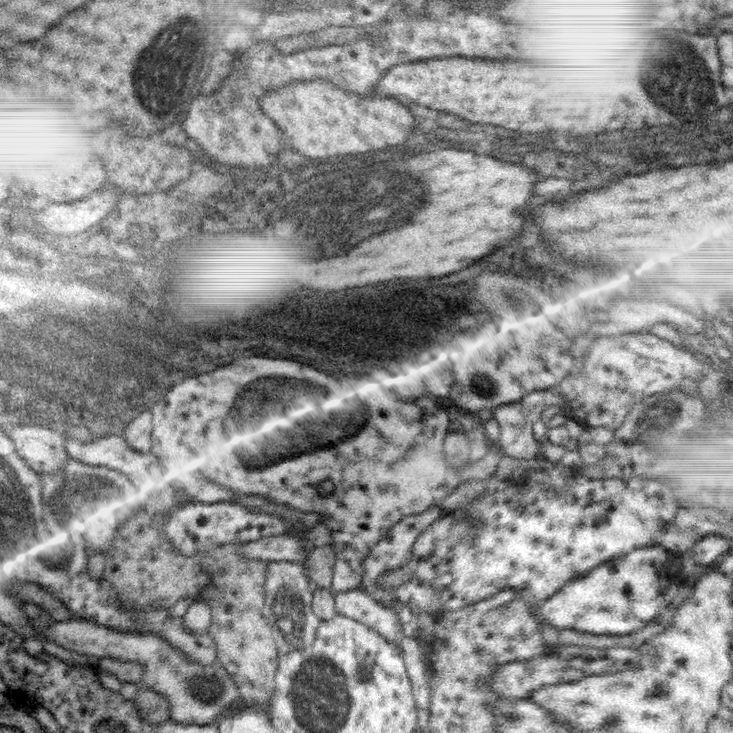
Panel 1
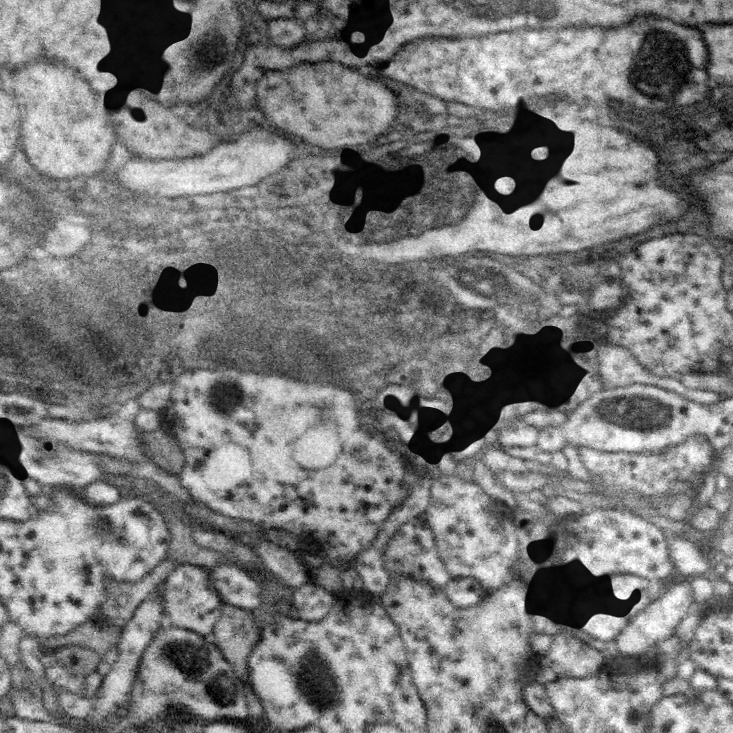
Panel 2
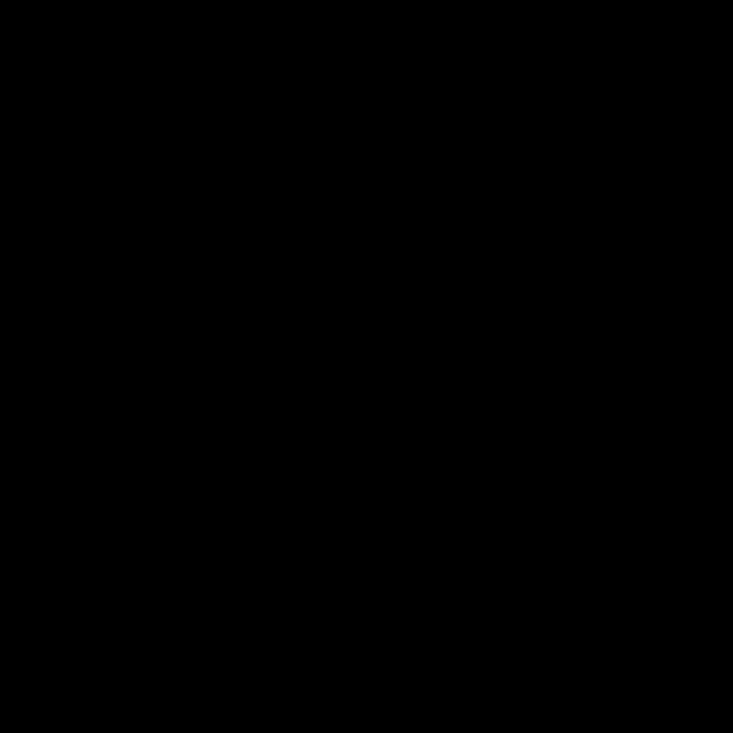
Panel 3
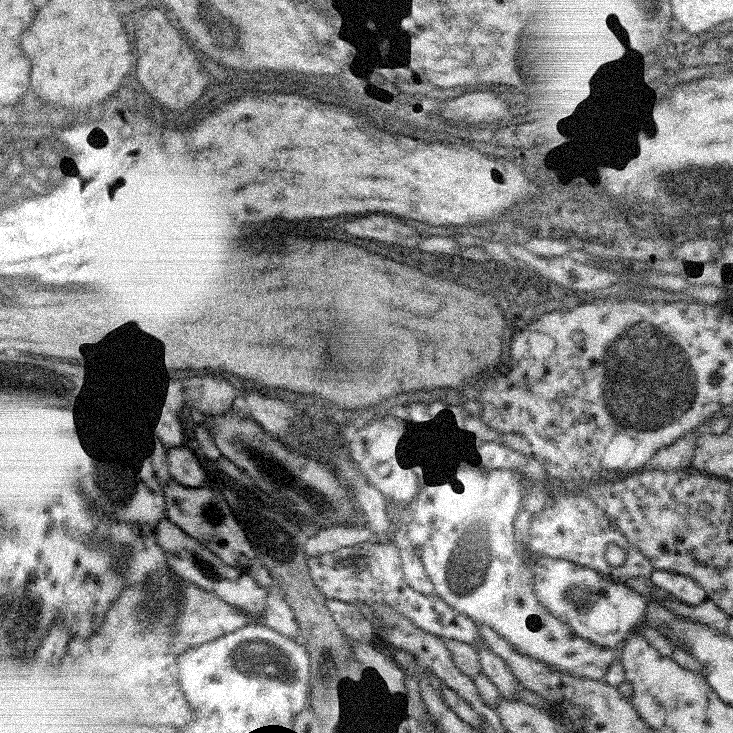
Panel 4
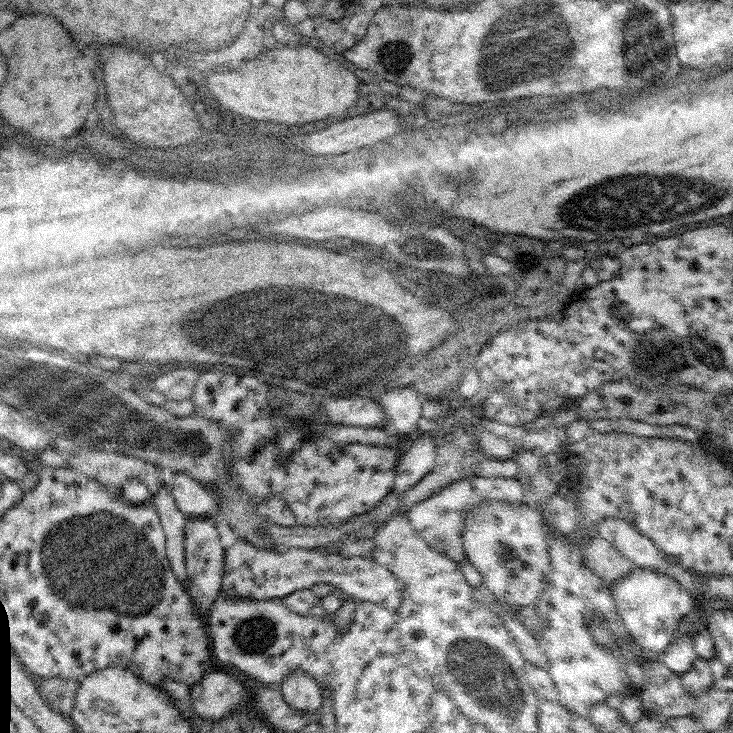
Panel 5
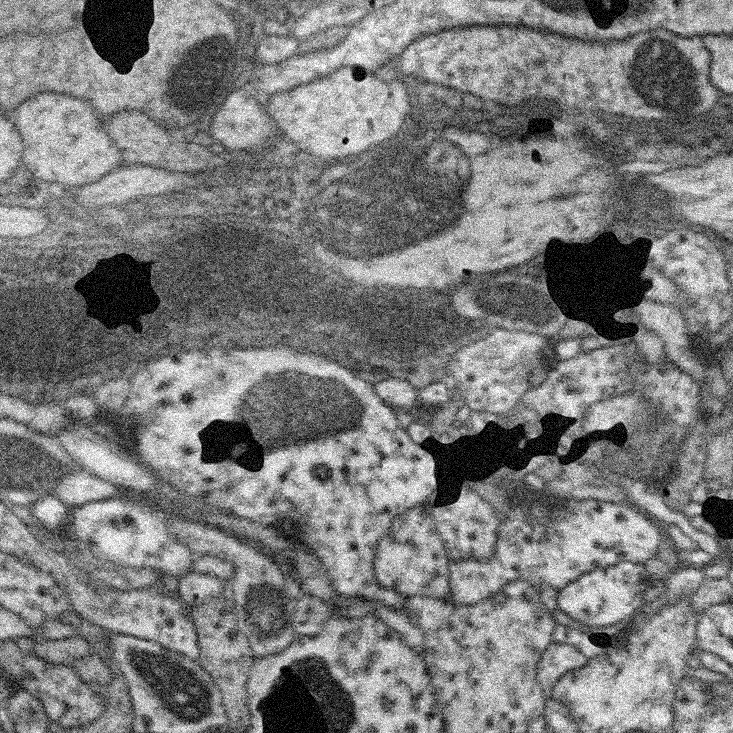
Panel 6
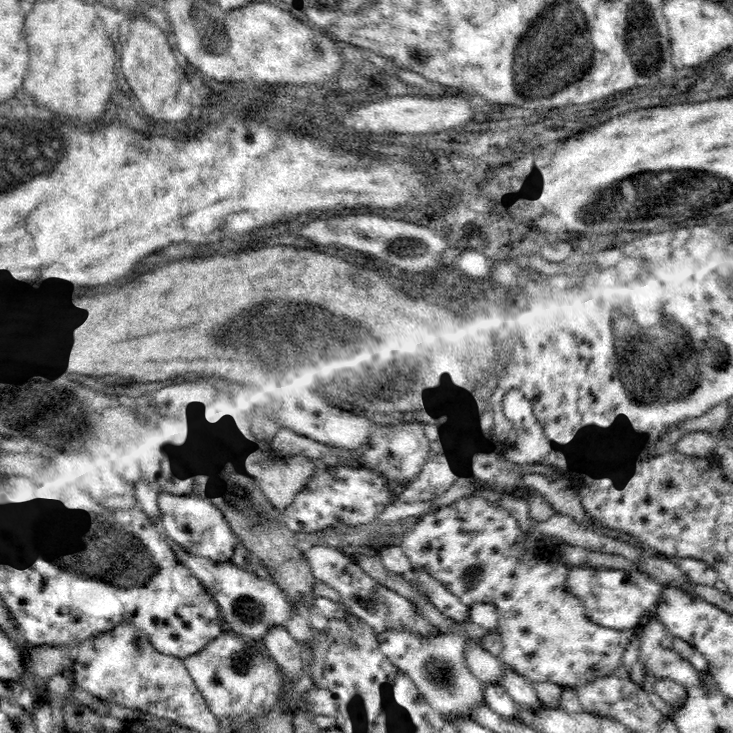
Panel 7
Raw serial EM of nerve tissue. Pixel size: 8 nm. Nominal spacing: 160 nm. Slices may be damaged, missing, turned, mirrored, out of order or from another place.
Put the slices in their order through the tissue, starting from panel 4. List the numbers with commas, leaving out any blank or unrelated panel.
4, 7, 5, 2, 6, 1

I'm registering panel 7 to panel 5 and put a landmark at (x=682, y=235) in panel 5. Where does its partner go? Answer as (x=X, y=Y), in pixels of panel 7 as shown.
(x=669, y=234)

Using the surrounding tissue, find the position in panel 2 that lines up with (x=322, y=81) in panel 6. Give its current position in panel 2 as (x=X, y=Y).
(x=321, y=79)

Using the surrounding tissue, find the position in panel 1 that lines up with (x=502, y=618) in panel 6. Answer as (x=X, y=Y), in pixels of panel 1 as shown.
(x=482, y=624)

